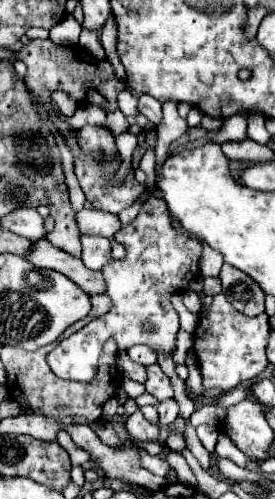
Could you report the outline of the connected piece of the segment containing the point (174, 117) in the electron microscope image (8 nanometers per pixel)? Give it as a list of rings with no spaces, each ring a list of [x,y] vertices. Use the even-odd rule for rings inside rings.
[[[166,101],[162,103],[162,123],[158,125],[158,141],[156,141],[156,163],[164,161],[168,147],[172,141],[182,137],[186,133],[188,125],[186,121],[178,115],[178,103]]]

